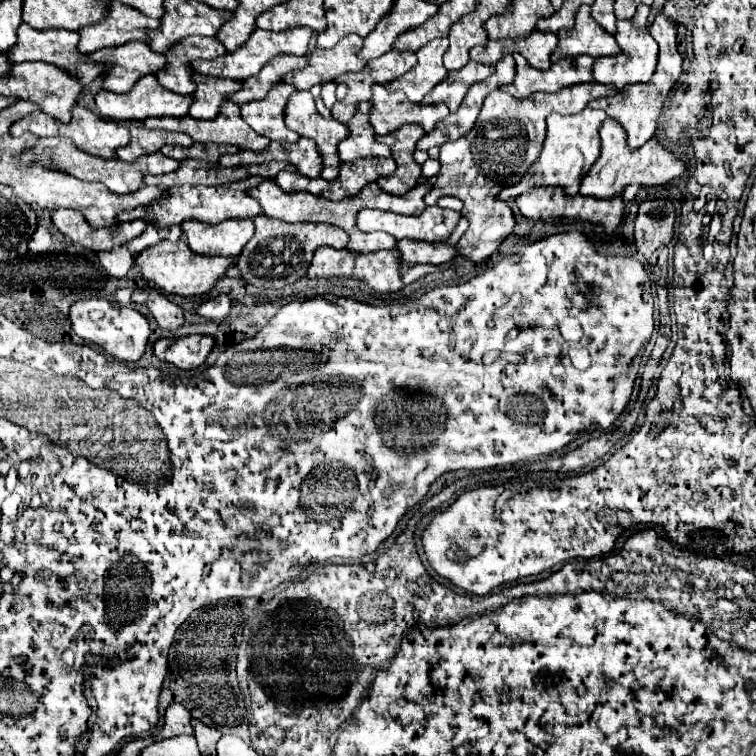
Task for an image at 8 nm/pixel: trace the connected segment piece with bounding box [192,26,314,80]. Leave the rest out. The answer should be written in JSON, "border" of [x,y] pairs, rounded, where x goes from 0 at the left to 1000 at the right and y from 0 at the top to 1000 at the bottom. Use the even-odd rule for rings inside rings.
{"border":[[[394,34],[392,40],[378,40],[378,42],[352,42],[339,37],[339,45],[333,45],[333,50],[317,61],[317,66],[299,71],[296,77],[286,77],[286,79],[254,79],[254,90],[265,98],[272,101],[283,101],[283,103],[310,103],[310,106],[325,106],[336,98],[341,98],[349,85],[354,85],[360,77],[373,74],[373,71],[386,71],[386,74],[402,74],[407,66],[407,56],[413,50],[413,40],[407,40],[405,34]]]}

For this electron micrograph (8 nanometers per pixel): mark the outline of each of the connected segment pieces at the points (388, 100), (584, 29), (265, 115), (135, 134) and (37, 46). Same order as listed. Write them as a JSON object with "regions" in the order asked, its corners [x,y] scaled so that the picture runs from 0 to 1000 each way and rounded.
{"regions":[[[[495,114],[492,122],[495,143],[489,148],[489,161],[500,180],[516,177],[534,164],[556,164],[563,175],[569,175],[577,167],[577,161],[595,151],[587,138],[561,140],[548,138],[540,130],[529,130],[526,135],[526,122],[513,122],[508,114]]],[[[767,8],[762,19],[762,32],[754,40],[738,42],[738,61],[730,71],[730,82],[762,74],[762,71],[778,71],[786,77],[820,71],[820,61],[810,45],[804,45],[788,26],[780,21],[780,8]]],[[[370,108],[370,114],[365,114],[365,119],[360,119],[360,124],[354,124],[354,130],[344,132],[344,135],[328,135],[320,138],[320,156],[323,161],[341,175],[344,180],[352,180],[357,185],[368,185],[368,188],[394,188],[397,180],[392,175],[386,175],[378,164],[376,164],[376,146],[378,146],[378,135],[381,127],[389,122],[392,116]]],[[[172,167],[172,190],[164,198],[156,198],[156,206],[167,214],[180,214],[188,204],[209,201],[217,190],[243,190],[243,177],[217,175],[217,172],[193,172]]],[[[26,32],[24,56],[21,56],[19,63],[13,63],[11,74],[13,74],[16,82],[53,79],[53,82],[74,85],[74,87],[90,93],[93,98],[98,98],[101,103],[106,103],[106,108],[119,111],[122,106],[127,106],[140,93],[140,85],[122,82],[114,71],[108,71],[103,66],[103,56],[106,56],[106,45],[103,42],[90,42],[90,40],[42,40],[37,32]]]]}

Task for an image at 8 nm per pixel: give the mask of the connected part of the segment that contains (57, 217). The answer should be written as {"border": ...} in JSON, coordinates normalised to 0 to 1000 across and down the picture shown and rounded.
{"border":[[[79,275],[69,280],[69,294],[74,296],[74,302],[93,315],[95,320],[103,320],[114,328],[124,328],[124,331],[146,331],[148,317],[151,323],[161,323],[164,315],[159,312],[159,304],[151,304],[151,315],[148,302],[135,302],[135,304],[124,304],[116,291],[103,280],[103,278],[90,278],[90,275]]]}

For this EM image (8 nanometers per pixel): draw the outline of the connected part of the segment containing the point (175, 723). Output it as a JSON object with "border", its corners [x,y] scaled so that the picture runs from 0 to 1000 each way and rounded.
{"border":[[[228,929],[222,937],[220,937],[220,944],[217,944],[217,960],[214,966],[206,971],[206,979],[220,979],[220,976],[230,976],[230,974],[238,974],[238,971],[254,971],[254,947],[251,942],[235,931],[235,929]]]}

